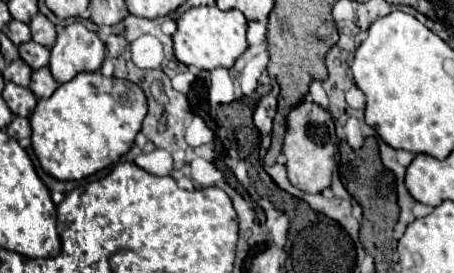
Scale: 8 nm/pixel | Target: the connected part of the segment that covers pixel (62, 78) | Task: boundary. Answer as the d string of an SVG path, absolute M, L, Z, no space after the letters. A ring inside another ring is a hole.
M72 23L58 33L48 69L58 83L66 83L80 71L98 71L104 57L102 39L82 23Z

